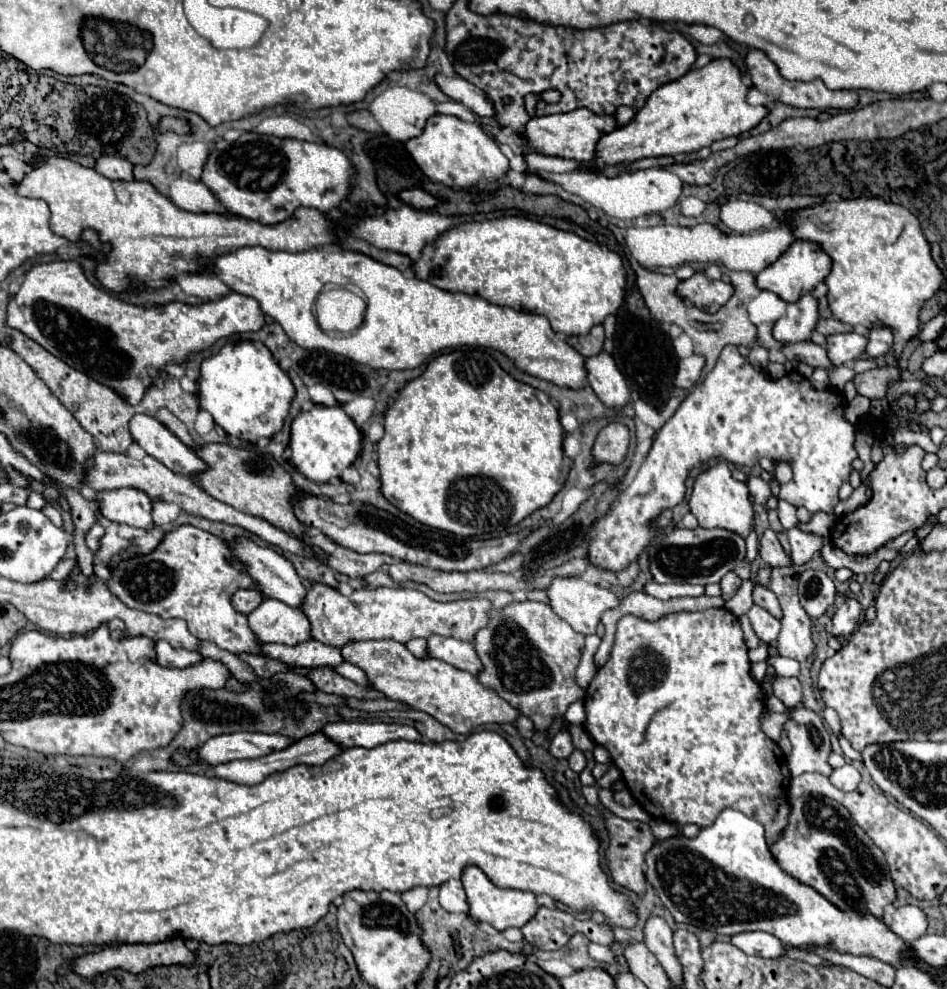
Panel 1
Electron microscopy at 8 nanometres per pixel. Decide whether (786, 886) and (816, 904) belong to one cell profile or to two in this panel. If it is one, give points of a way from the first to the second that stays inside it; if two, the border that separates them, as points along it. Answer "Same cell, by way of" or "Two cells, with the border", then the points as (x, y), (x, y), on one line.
Same cell, by way of (803, 894)

